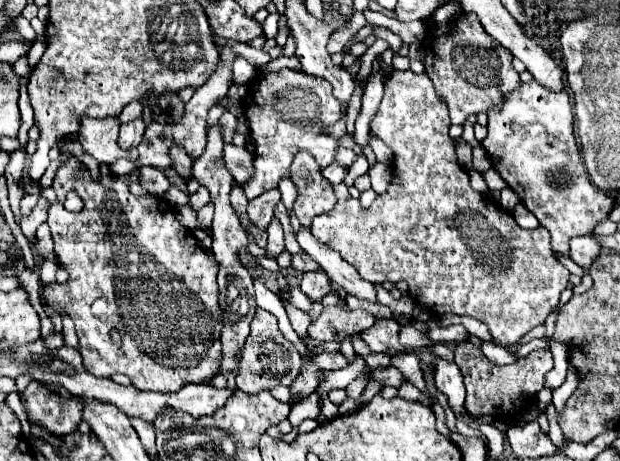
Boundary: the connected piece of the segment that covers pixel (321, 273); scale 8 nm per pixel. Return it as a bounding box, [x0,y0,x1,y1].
[301,268,337,300]

